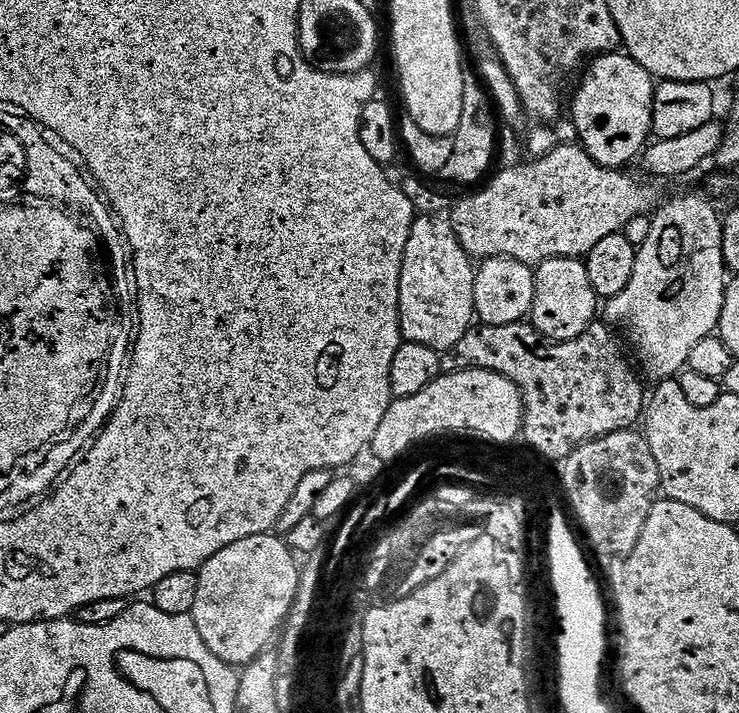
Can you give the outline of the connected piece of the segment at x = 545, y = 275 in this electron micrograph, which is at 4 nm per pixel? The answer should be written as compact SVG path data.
M580 258L543 260L535 269L536 289L530 313L532 327L549 342L573 340L590 327L598 316L598 297L590 286L588 265Z

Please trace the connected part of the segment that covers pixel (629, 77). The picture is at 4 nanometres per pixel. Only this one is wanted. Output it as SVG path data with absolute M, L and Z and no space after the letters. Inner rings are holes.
M616 50L595 57L587 68L583 73L584 81L581 82L580 89L572 100L570 113L579 143L590 154L590 158L594 158L594 162L598 162L602 167L627 169L628 163L643 153L652 136L652 107L657 81L635 58Z

